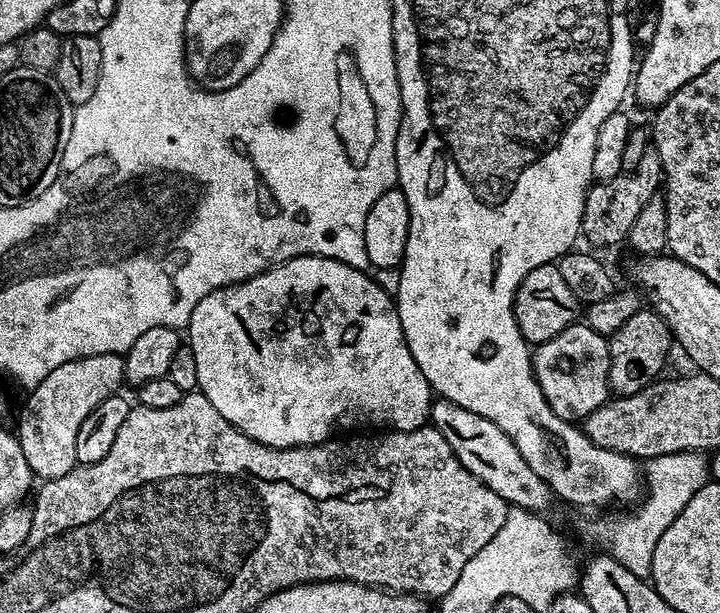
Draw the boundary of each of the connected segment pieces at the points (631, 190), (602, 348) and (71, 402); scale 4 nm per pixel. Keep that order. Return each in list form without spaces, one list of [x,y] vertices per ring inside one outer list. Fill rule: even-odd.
[[[649,146],[646,154],[642,154],[642,162],[638,162],[638,170],[627,173],[619,181],[620,188],[612,188],[616,186],[589,188],[580,223],[583,239],[585,241],[588,239],[593,244],[591,245],[593,249],[608,248],[611,244],[623,245],[627,241],[630,226],[634,226],[634,221],[642,211],[642,206],[646,206],[646,202],[650,202],[650,198],[654,198],[661,191],[663,178],[662,158],[658,158],[655,146]]]
[[[577,322],[566,326],[550,342],[535,345],[532,352],[532,376],[538,382],[550,410],[569,422],[583,422],[610,398],[610,346],[608,337]]]
[[[121,353],[94,354],[93,356],[83,356],[74,362],[66,362],[62,366],[50,370],[50,374],[46,374],[46,378],[42,378],[39,386],[27,393],[28,401],[25,402],[24,409],[20,412],[18,435],[22,454],[26,454],[26,462],[30,462],[33,477],[46,481],[62,478],[62,474],[70,474],[70,470],[77,465],[76,445],[82,421],[90,415],[90,410],[94,410],[94,406],[98,406],[98,402],[106,402],[106,398],[117,395],[121,391],[120,384],[124,383],[124,356]]]

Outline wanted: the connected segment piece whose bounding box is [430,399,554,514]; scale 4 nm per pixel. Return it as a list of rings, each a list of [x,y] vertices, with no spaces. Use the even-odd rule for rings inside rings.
[[[437,399],[432,405],[430,424],[438,430],[438,434],[442,434],[442,438],[446,438],[446,442],[450,442],[450,450],[454,450],[458,462],[462,462],[462,466],[466,466],[478,482],[490,486],[498,498],[511,507],[525,508],[527,512],[547,513],[547,508],[554,502],[553,492],[542,478],[530,470],[518,446],[514,446],[509,436],[502,434],[490,418],[482,418],[482,414],[473,414],[449,400]]]

